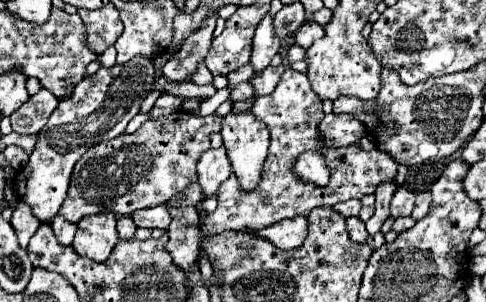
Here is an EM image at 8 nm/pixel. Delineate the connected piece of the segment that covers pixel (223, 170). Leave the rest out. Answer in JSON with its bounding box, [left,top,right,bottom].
[198,149,230,197]

